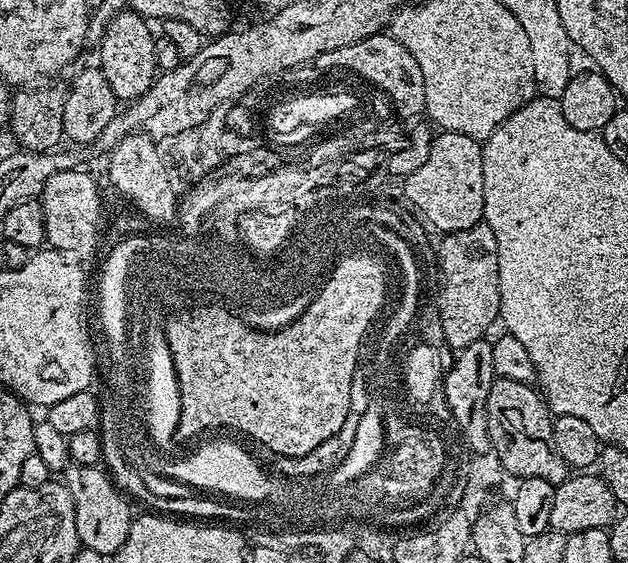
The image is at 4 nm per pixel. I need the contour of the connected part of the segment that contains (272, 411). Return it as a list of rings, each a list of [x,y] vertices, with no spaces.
[[[356,261],[354,264],[345,264],[339,269],[334,281],[329,282],[328,290],[324,290],[321,296],[315,297],[310,308],[302,312],[302,316],[298,316],[289,326],[284,326],[281,330],[271,332],[253,330],[251,326],[246,326],[241,318],[236,318],[229,312],[223,314],[204,312],[203,316],[197,319],[192,319],[190,316],[169,317],[167,319],[168,342],[177,372],[177,383],[180,385],[180,419],[177,422],[176,434],[192,434],[192,430],[197,430],[201,434],[203,430],[212,430],[222,424],[230,424],[238,428],[244,426],[244,430],[252,430],[252,434],[256,434],[256,438],[264,438],[264,442],[268,442],[272,450],[281,450],[284,458],[304,458],[307,454],[314,453],[316,449],[323,447],[324,442],[336,436],[338,428],[342,428],[346,420],[346,412],[350,412],[350,384],[358,360],[361,329],[370,314],[375,311],[376,269],[366,261]]]

